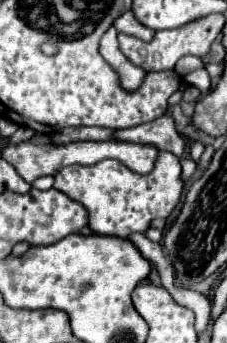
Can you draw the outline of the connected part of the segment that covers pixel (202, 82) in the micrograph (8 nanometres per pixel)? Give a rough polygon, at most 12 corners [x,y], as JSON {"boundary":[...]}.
{"boundary":[[205,68],[185,74],[181,80],[195,86],[199,92],[207,92],[211,78]]}

